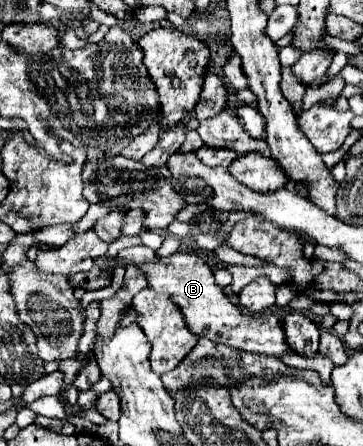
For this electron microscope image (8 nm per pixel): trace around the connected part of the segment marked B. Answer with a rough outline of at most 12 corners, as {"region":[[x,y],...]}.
{"region":[[199,256],[137,268],[179,306],[195,336],[277,358],[289,350],[267,312],[239,312]]}

